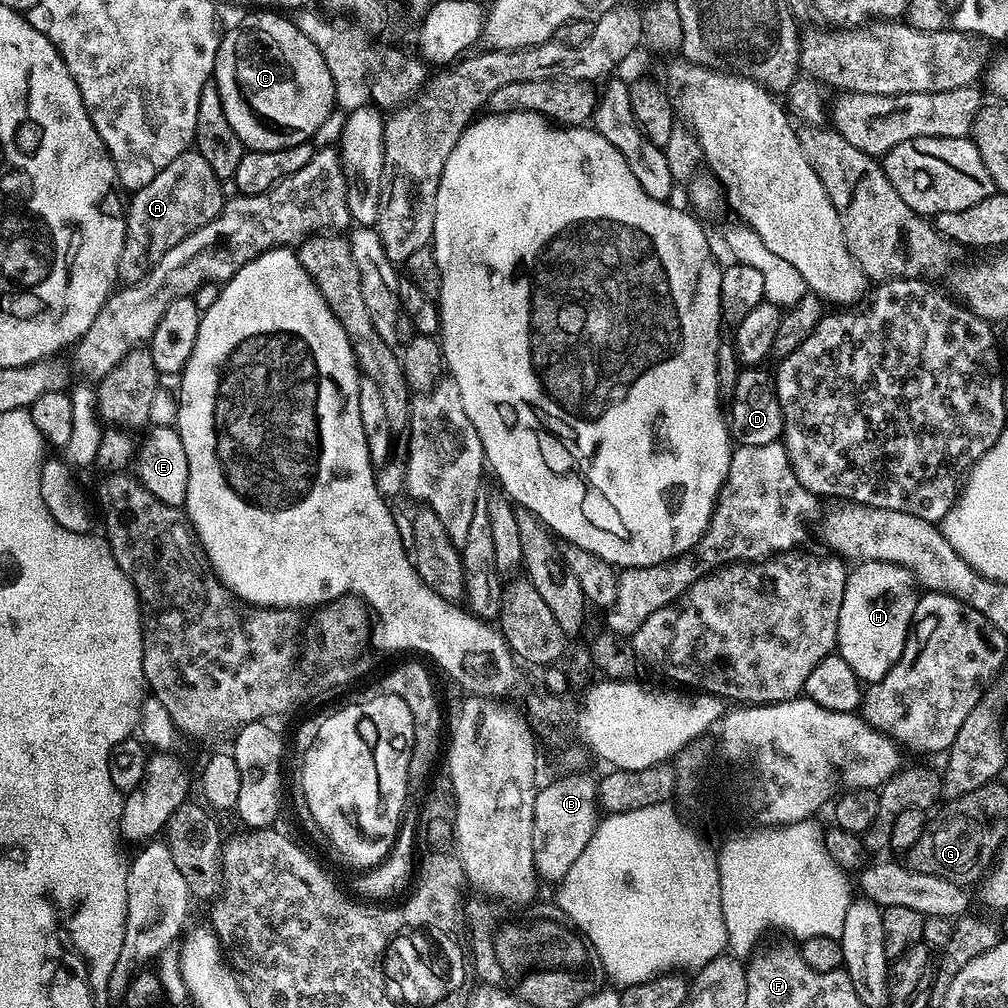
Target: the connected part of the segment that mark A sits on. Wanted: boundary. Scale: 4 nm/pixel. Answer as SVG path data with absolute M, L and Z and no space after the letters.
M195 150L178 154L162 174L131 193L126 204L126 238L120 255L120 276L125 281L140 280L182 238L194 234L222 210L226 197L224 185L210 170L206 158Z

